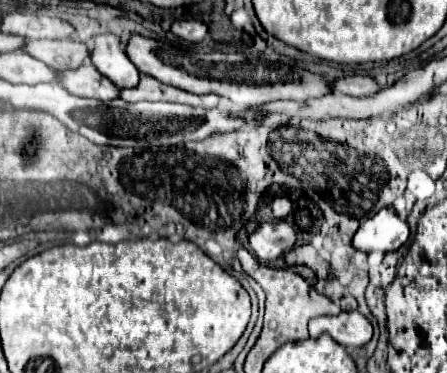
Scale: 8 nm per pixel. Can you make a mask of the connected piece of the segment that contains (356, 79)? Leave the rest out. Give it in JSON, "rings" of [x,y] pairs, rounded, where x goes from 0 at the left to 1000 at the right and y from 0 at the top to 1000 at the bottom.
{"rings":[[[790,201],[790,206],[767,206],[767,212],[745,217],[740,239],[776,249],[776,255],[790,255],[790,260],[808,260],[808,255],[821,255],[821,249],[826,255],[839,249],[848,233],[843,233],[843,223],[830,206]]]}

